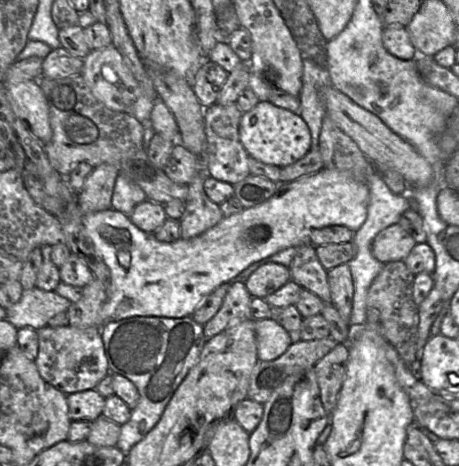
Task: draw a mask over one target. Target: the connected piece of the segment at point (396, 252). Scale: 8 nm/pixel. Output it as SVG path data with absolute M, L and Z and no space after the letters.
M398 223L380 231L372 243L373 256L382 263L404 260L416 242Z

